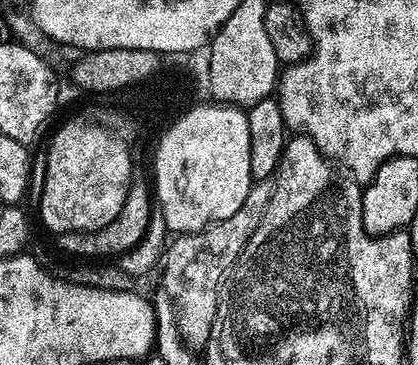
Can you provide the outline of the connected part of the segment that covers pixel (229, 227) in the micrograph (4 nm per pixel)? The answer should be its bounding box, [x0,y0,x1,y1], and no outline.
[161,180,272,347]

